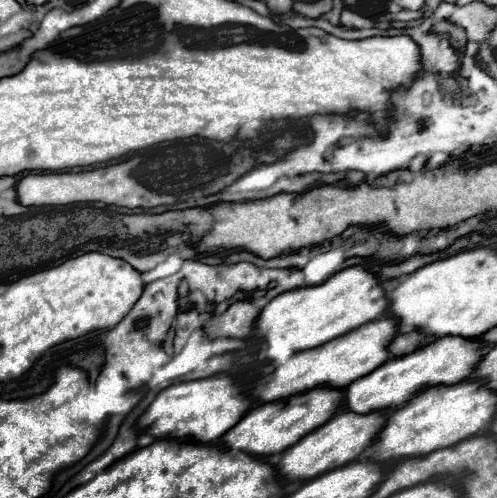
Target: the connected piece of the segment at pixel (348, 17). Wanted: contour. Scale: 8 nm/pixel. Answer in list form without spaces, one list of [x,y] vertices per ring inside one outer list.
[[[345,8],[343,14],[341,14],[341,24],[343,24],[345,28],[349,28],[349,30],[353,30],[353,28],[367,28],[367,26],[373,26],[373,24],[369,22],[369,18],[363,18],[363,16],[359,16],[359,14],[347,10],[347,8]]]

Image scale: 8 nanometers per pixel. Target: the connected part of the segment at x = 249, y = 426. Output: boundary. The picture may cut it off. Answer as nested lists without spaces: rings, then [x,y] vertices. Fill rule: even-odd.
[[[315,388],[315,392],[307,392],[307,396],[295,396],[295,400],[279,400],[279,404],[263,404],[263,408],[251,408],[231,430],[221,436],[221,444],[247,456],[267,458],[281,454],[289,446],[297,444],[305,434],[323,426],[335,414],[335,404],[339,404],[339,392]]]

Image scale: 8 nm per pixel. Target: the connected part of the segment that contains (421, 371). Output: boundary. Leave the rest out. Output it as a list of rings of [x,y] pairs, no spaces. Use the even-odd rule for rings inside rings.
[[[435,340],[435,344],[427,344],[427,348],[419,348],[415,356],[403,356],[403,360],[387,360],[367,376],[351,382],[343,392],[343,404],[347,410],[357,414],[395,410],[401,404],[409,402],[421,390],[429,386],[451,386],[467,380],[467,372],[471,372],[471,364],[481,360],[479,356],[479,340]]]

